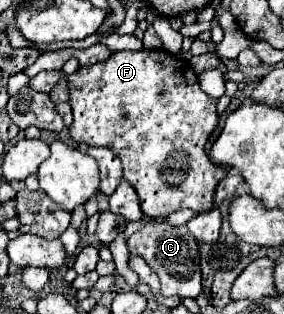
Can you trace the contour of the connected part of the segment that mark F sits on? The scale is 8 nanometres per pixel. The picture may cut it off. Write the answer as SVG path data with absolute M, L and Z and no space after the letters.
M139 50L139 52L115 52L111 54L105 62L99 62L99 64L93 64L93 66L81 66L73 76L67 76L69 80L69 92L71 92L71 108L73 108L73 124L69 128L71 132L71 138L75 142L85 142L87 146L103 146L103 148L109 148L113 150L121 162L123 162L123 176L127 182L131 182L139 194L139 200L141 200L141 210L145 216L149 218L161 218L161 216L167 216L175 210L181 210L181 208L191 208L193 212L207 212L213 208L213 194L215 194L215 184L225 176L225 168L213 164L209 160L209 156L205 154L205 144L207 144L207 138L211 136L211 132L217 128L217 100L207 96L201 88L199 88L199 80L197 80L197 74L193 72L191 64L179 56L173 56L171 52L165 52L165 50Z

